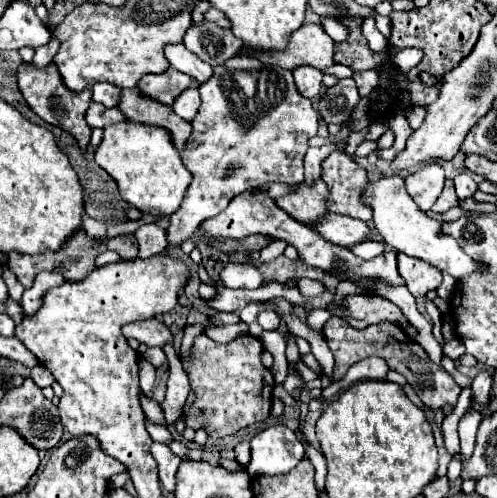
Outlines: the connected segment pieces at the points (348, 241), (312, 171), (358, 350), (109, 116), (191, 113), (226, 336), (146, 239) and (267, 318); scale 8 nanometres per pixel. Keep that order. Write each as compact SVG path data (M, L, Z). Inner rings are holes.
M342 214L324 216L320 222L314 224L314 230L318 230L332 244L346 246L346 248L352 248L360 242L370 240L370 234L372 234L368 222L354 220L354 218L342 216Z
M326 142L320 148L310 148L306 152L304 158L304 166L306 166L306 178L304 178L304 186L312 186L316 180L322 180L322 156L328 156L328 152L332 152L334 144Z
M332 318L328 320L328 324L322 328L322 334L334 354L334 360L336 360L336 368L334 368L334 380L342 380L348 372L348 368L352 364L356 364L358 360L362 358L368 358L368 356L380 356L388 362L388 366L396 372L400 372L408 384L416 390L416 394L420 396L420 400L430 408L430 410L436 410L436 408L442 408L446 402L450 404L456 404L456 398L460 394L460 386L452 380L452 376L440 368L440 366L434 366L432 360L428 358L428 354L424 352L424 348L412 340L410 336L406 336L406 332L402 330L402 326L394 324L394 322L380 322L376 326L368 326L364 330L354 330L352 326L348 326L346 322L342 322L340 318Z
M92 102L86 112L86 122L90 128L104 128L120 120L126 120L126 118L118 108L104 108L104 104L98 104L98 102Z
M186 88L180 96L176 96L172 108L180 118L192 120L196 116L198 108L200 108L200 92L198 92L198 88Z
M246 322L228 324L228 326L210 326L210 328L204 330L204 334L208 334L212 340L222 342L222 344L234 340L236 336L240 336L240 334L244 334L244 332L248 332L248 324L246 324Z
M156 222L140 226L136 230L136 238L140 244L140 258L150 258L166 248L166 232Z
M260 312L260 314L258 314L258 324L260 324L264 330L274 330L274 328L278 328L280 320L278 320L278 316L276 316L274 312Z

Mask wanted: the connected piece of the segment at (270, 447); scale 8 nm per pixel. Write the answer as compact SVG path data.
M276 424L262 430L252 438L250 446L252 460L246 466L246 472L252 478L288 474L304 458L302 442L284 424Z

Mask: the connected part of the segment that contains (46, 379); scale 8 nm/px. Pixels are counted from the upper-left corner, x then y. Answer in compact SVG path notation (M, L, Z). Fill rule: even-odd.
M36 366L36 368L32 370L32 380L34 380L40 388L46 388L46 386L52 386L52 384L54 384L54 376L52 376L50 370L44 368L44 366Z

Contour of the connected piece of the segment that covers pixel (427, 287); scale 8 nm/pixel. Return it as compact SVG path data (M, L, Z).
M398 254L398 272L404 278L408 290L416 298L424 298L430 290L436 290L442 282L442 272L428 262L412 256Z

